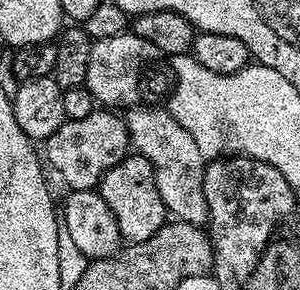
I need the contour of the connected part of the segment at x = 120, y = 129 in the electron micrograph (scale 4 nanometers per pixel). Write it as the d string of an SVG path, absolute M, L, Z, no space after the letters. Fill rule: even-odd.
M97 108L89 116L82 120L72 118L64 120L61 128L53 132L45 140L45 162L59 173L61 181L67 185L68 191L93 190L98 187L99 179L113 164L122 162L129 153L129 139L127 136L127 124L118 113L107 108Z

